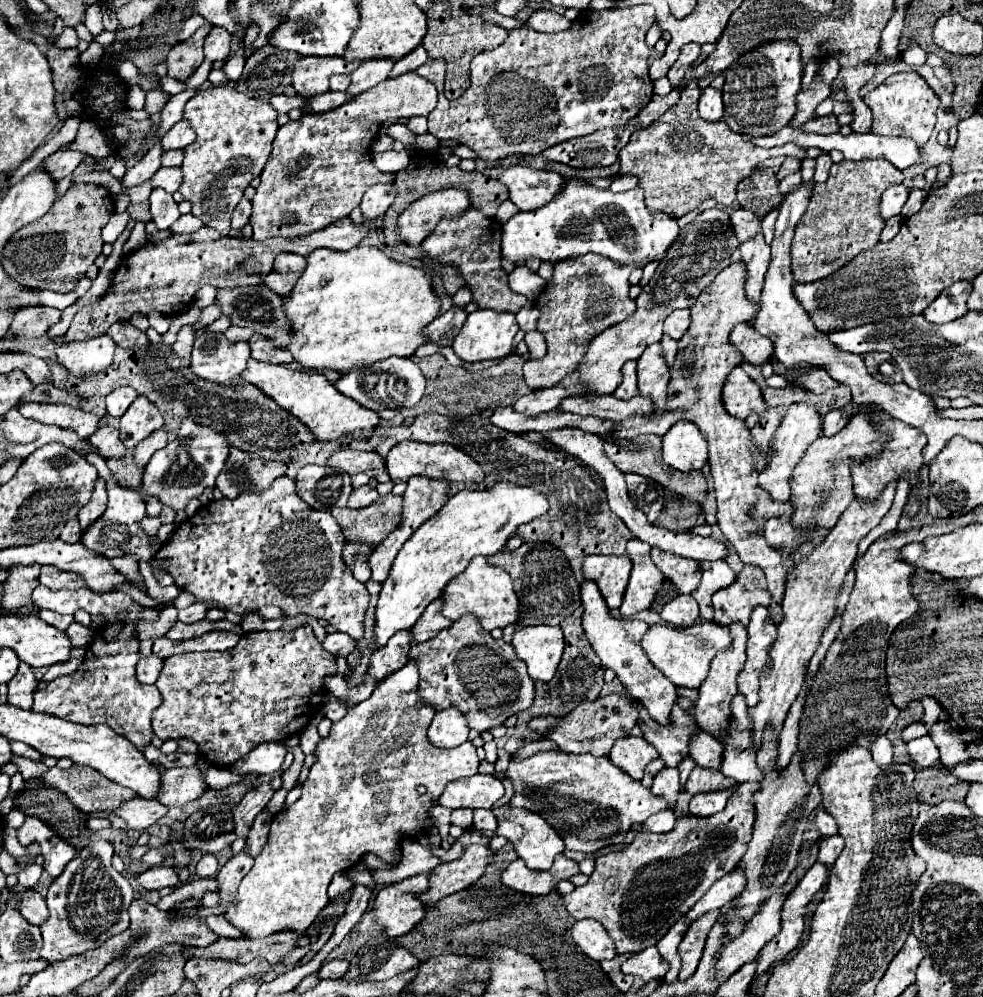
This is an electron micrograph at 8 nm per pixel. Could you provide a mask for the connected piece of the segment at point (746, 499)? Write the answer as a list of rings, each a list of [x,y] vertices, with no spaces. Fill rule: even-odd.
[[[731,261],[731,265],[725,267],[713,279],[713,283],[701,291],[701,297],[697,297],[697,301],[689,309],[691,325],[685,331],[685,335],[679,339],[679,351],[677,351],[675,363],[673,367],[669,367],[671,379],[667,387],[667,411],[663,417],[651,417],[651,397],[641,395],[627,401],[617,399],[613,395],[593,397],[593,401],[569,397],[561,401],[557,409],[567,413],[593,415],[593,417],[617,421],[617,425],[621,425],[621,429],[617,429],[617,437],[621,439],[633,439],[643,433],[665,435],[669,427],[679,419],[693,421],[709,443],[709,467],[711,467],[713,491],[717,499],[717,525],[727,537],[727,541],[735,547],[743,563],[751,563],[763,569],[769,585],[767,589],[773,595],[769,611],[775,623],[779,623],[785,579],[793,573],[793,563],[787,561],[783,553],[775,551],[765,543],[761,529],[765,519],[769,517],[775,517],[775,515],[791,517],[793,507],[789,501],[787,503],[771,501],[769,495],[757,485],[757,473],[765,469],[765,457],[757,449],[743,419],[729,415],[721,401],[725,377],[731,373],[733,367],[741,363],[741,353],[737,353],[737,349],[729,345],[729,331],[737,323],[753,321],[753,317],[757,315],[757,309],[759,305],[753,305],[753,301],[745,297],[745,265],[741,265],[741,261]],[[751,503],[755,503],[755,515],[749,513]]]

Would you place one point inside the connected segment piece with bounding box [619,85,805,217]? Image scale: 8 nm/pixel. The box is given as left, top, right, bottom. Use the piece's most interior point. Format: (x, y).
(681, 160)

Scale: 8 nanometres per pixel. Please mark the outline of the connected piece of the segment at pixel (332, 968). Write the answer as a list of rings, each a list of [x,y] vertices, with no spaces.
[[[341,959],[341,961],[325,961],[321,967],[319,967],[317,977],[320,979],[339,979],[345,975],[349,967],[349,961]]]

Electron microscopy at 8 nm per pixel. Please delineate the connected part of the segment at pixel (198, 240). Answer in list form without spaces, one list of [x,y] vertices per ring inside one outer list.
[[[349,217],[335,221],[333,225],[327,225],[317,233],[305,237],[293,237],[293,239],[275,237],[267,241],[255,241],[255,239],[221,237],[221,235],[213,239],[213,229],[209,227],[203,227],[189,235],[171,235],[161,245],[143,245],[139,251],[123,257],[119,269],[115,271],[115,281],[111,283],[109,291],[101,297],[97,305],[91,305],[91,309],[81,309],[73,317],[63,343],[89,341],[93,337],[99,337],[107,333],[107,329],[113,323],[129,321],[135,313],[149,315],[157,311],[163,315],[175,315],[193,301],[195,291],[205,283],[211,283],[213,287],[259,285],[263,283],[263,277],[271,271],[275,255],[283,251],[297,253],[297,255],[309,255],[313,249],[319,247],[349,251],[357,247],[359,241],[363,241],[367,235],[369,235],[367,223],[355,225]]]

